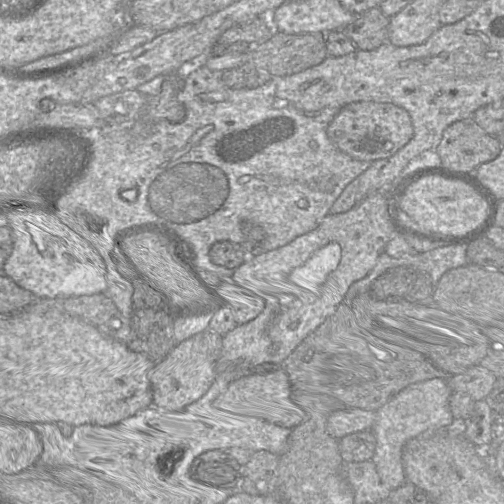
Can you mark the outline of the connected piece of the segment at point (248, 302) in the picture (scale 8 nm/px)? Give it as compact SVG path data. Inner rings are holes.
M232 278L229 281L221 282L215 291L224 300L224 303L213 313L207 329L220 335L224 335L237 324L243 324L252 320L265 306L264 294L262 292L236 286L233 284Z

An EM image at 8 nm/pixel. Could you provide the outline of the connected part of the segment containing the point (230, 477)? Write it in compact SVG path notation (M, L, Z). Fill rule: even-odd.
M210 449L201 453L191 464L191 479L197 485L220 487L228 492L228 498L244 492L244 470L246 465L228 456L227 450Z

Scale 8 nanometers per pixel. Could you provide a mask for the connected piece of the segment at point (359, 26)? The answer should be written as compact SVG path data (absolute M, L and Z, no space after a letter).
M377 6L358 14L344 30L357 49L373 50L387 41L389 23L390 18Z

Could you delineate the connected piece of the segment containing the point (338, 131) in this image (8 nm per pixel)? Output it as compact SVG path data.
M358 101L344 106L327 129L332 142L351 157L374 162L402 149L414 135L409 113L393 103Z

